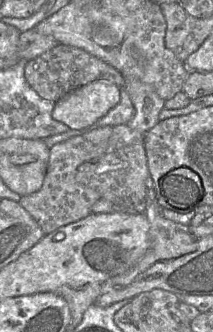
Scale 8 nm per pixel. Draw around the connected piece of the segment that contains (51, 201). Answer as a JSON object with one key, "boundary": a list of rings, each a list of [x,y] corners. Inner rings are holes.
{"boundary":[[[112,126],[93,129],[50,148],[49,162],[42,187],[35,193],[22,196],[21,206],[35,219],[45,235],[77,222],[92,213],[92,206],[101,199],[99,193],[75,179],[79,165],[101,157],[108,147]]]}

